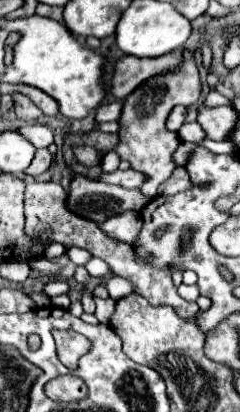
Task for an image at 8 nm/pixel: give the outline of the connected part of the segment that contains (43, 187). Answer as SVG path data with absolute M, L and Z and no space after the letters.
M30 182L30 184L26 184L26 192L24 192L26 236L30 236L32 240L48 242L48 244L58 242L64 248L72 248L72 246L84 248L90 254L94 254L96 258L102 258L116 276L122 276L122 278L130 280L136 286L136 292L142 294L150 304L154 304L154 306L168 304L168 306L172 306L176 310L176 314L182 320L192 320L198 314L200 308L198 308L196 302L186 302L186 300L182 300L176 294L176 288L172 284L170 274L166 274L162 270L154 270L154 268L150 268L146 264L136 262L130 244L106 236L96 222L90 222L90 220L86 220L86 218L70 212L66 208L66 196L68 196L68 190L64 190L56 182Z

